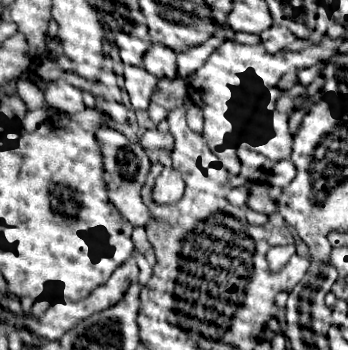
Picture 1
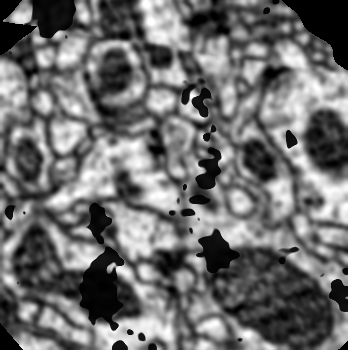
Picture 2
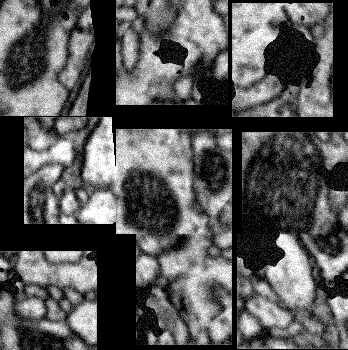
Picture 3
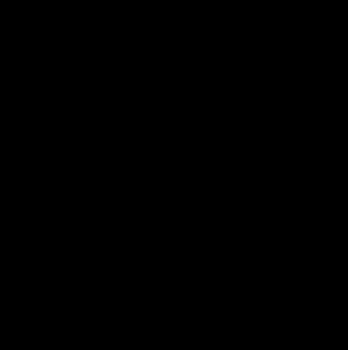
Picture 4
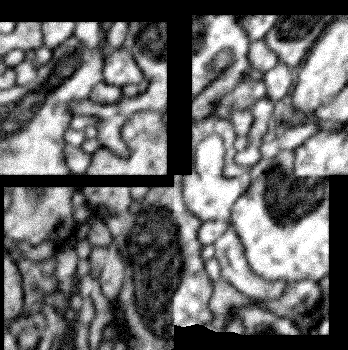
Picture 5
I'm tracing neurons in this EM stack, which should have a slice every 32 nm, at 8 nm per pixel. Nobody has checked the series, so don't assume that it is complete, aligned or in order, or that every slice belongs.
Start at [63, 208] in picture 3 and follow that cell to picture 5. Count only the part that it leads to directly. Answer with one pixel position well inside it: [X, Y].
[30, 338]

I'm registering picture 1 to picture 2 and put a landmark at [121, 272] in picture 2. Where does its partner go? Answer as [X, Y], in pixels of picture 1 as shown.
[305, 154]

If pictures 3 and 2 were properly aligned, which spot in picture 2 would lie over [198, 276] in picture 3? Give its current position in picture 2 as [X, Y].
[124, 139]

